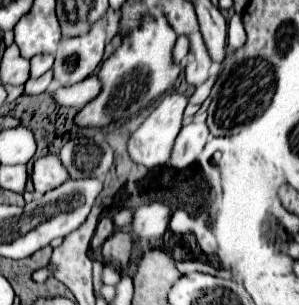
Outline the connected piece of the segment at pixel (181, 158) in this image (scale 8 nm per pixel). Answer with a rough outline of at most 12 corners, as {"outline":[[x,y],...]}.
{"outline":[[184,126],[174,140],[168,164],[188,168],[200,156],[208,126]]}

